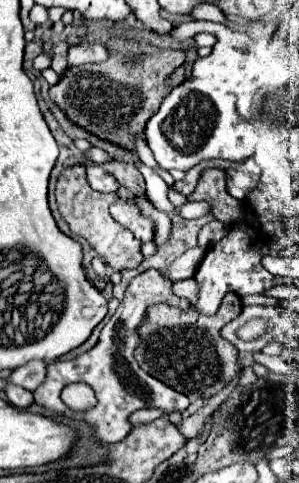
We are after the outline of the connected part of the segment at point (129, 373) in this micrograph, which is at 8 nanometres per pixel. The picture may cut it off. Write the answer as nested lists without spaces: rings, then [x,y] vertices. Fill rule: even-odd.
[[[150,269],[142,275],[138,275],[128,285],[124,301],[120,303],[120,307],[116,309],[116,313],[112,315],[108,325],[102,329],[100,341],[90,351],[86,351],[84,355],[80,355],[72,361],[50,363],[48,365],[48,379],[34,391],[34,401],[42,407],[48,407],[48,409],[60,413],[60,415],[88,421],[90,425],[96,427],[96,435],[104,443],[122,441],[130,433],[130,421],[128,419],[138,409],[160,407],[160,409],[166,409],[168,413],[172,413],[176,409],[184,411],[190,405],[188,397],[178,393],[176,389],[168,389],[168,385],[164,385],[162,381],[144,373],[132,357],[132,351],[136,349],[136,343],[138,343],[136,329],[144,319],[146,307],[150,307],[152,303],[172,303],[172,305],[180,305],[182,309],[190,307],[190,303],[186,299],[178,299],[178,297],[172,295],[172,283],[160,271]],[[70,383],[90,385],[94,389],[96,397],[98,397],[98,405],[88,409],[86,413],[74,413],[72,409],[62,405],[60,393]]]

